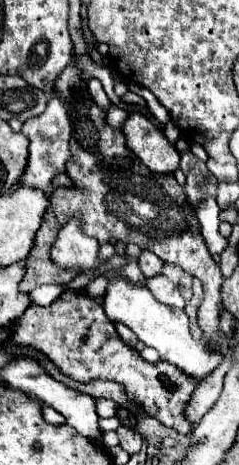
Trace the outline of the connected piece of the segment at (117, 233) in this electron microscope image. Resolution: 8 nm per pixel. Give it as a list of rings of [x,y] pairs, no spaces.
[[[67,66],[55,80],[53,92],[59,94],[59,98],[67,104],[69,108],[69,118],[73,124],[73,132],[71,132],[71,142],[69,142],[69,150],[71,150],[71,160],[67,162],[67,174],[73,180],[71,188],[57,188],[53,192],[51,198],[51,210],[45,214],[45,222],[39,228],[39,234],[35,238],[35,246],[31,248],[31,254],[27,256],[27,272],[25,278],[21,282],[21,290],[23,292],[31,292],[33,288],[41,286],[41,284],[69,284],[77,272],[75,270],[63,270],[59,266],[53,264],[51,260],[51,246],[57,238],[57,232],[63,228],[63,224],[67,224],[71,218],[79,218],[81,220],[81,230],[87,236],[97,238],[101,244],[103,242],[111,242],[111,240],[119,240],[119,242],[133,242],[139,248],[149,248],[153,250],[157,256],[163,258],[163,262],[171,262],[181,266],[185,272],[193,274],[195,278],[199,278],[203,282],[203,304],[199,308],[199,326],[205,334],[205,338],[215,338],[215,334],[219,334],[219,312],[221,312],[221,284],[223,284],[223,276],[221,276],[221,268],[219,264],[213,260],[213,256],[209,254],[209,248],[203,240],[203,236],[199,234],[199,222],[195,218],[195,210],[193,206],[187,202],[187,196],[183,192],[183,188],[177,184],[177,180],[171,174],[155,174],[151,172],[147,166],[143,168],[141,160],[127,148],[125,142],[125,134],[121,128],[111,128],[105,122],[107,112],[103,108],[99,108],[93,98],[83,92],[87,90],[85,80],[79,76],[75,66]]]

